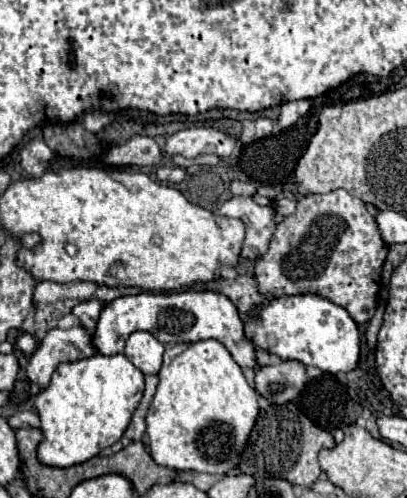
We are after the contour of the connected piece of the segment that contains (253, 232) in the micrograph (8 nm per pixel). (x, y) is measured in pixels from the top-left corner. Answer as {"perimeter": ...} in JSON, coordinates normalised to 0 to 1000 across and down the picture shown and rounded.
{"perimeter":[[[568,396],[538,416],[538,432],[582,436],[602,448],[607,472],[592,516],[631,520],[656,504],[666,472],[681,456],[676,420],[666,412],[641,416],[617,396]]]}

